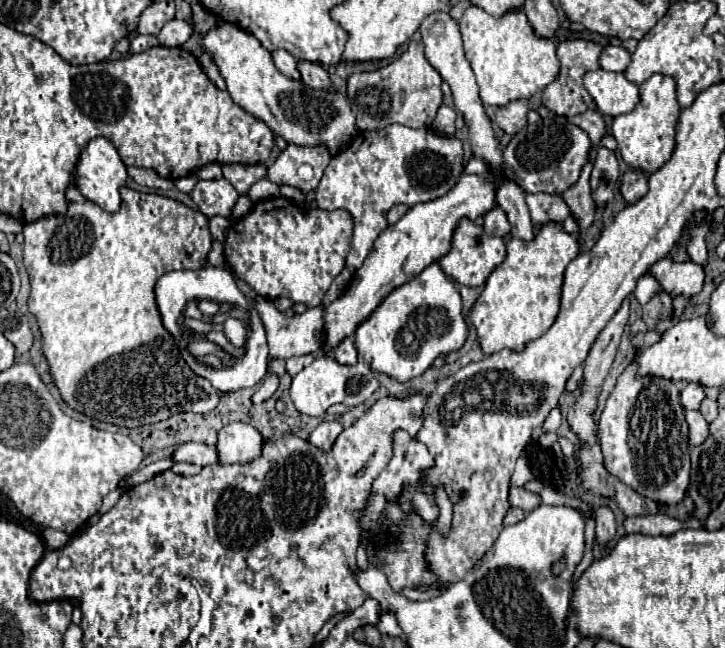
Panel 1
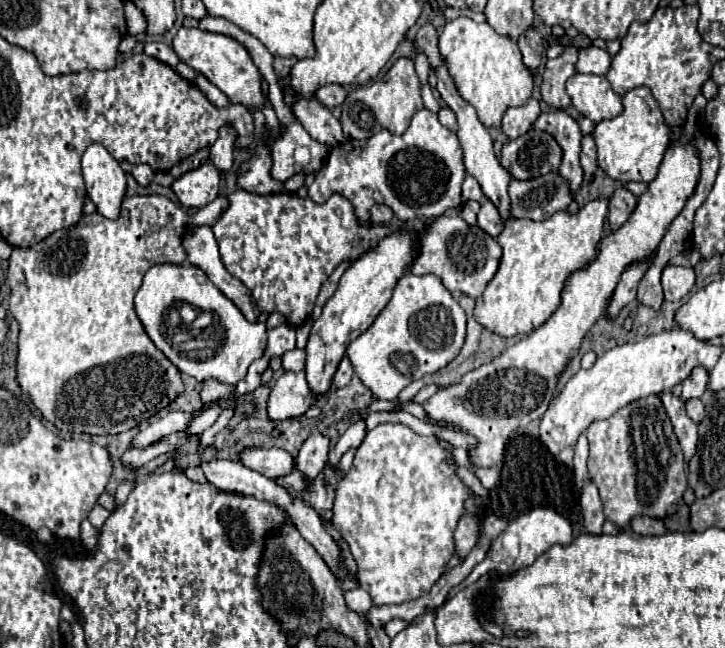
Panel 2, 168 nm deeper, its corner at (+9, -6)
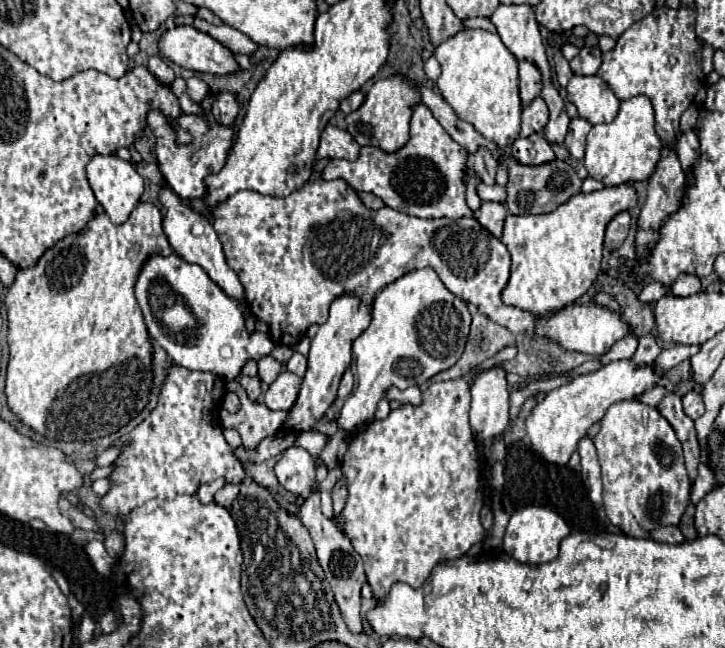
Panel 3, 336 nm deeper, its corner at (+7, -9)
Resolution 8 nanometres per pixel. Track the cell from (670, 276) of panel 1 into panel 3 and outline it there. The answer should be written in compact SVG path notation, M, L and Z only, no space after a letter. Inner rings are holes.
M681 275L671 285L671 295L675 295L675 297L689 297L699 291L701 291L701 283L695 275Z

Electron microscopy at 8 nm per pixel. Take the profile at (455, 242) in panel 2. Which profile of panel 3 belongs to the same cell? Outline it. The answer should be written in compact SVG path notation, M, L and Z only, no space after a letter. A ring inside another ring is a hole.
M317 179L315 183L307 183L287 197L269 197L255 191L237 191L225 201L219 201L211 209L211 215L213 215L211 223L223 245L227 265L239 275L245 287L245 301L249 305L249 311L259 321L269 325L269 337L277 345L295 345L305 335L309 325L325 323L329 305L335 297L343 293L355 293L361 295L365 301L369 301L385 285L393 283L395 279L403 277L409 271L423 267L435 269L443 285L453 295L461 297L467 303L477 305L483 315L487 315L489 319L497 321L499 325L507 327L513 333L547 335L571 351L591 355L607 353L615 341L629 335L629 325L623 323L617 313L599 305L565 307L559 311L559 315L553 315L543 321L539 321L535 315L527 311L503 305L501 291L509 279L511 257L507 247L497 237L493 237L485 227L481 227L477 219L473 217L463 217L457 221L447 217L419 219L399 213L391 207L373 211L361 203L359 195L343 179L335 181ZM263 221L269 221L265 229L265 261L263 261ZM263 275L273 287L263 287Z

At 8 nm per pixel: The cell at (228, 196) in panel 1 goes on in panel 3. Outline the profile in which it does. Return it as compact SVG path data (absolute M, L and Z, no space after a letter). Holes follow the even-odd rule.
M207 95L205 101L201 103L201 107L205 109L205 115L209 121L205 121L203 117L197 115L181 115L181 119L177 121L179 127L187 129L193 135L193 143L185 145L185 147L177 147L175 145L175 133L173 127L165 121L165 117L157 111L149 113L149 127L157 139L157 159L159 159L159 171L165 179L165 183L177 193L177 197L181 199L199 199L207 193L207 185L205 185L205 177L219 173L223 169L223 163L227 161L229 149L231 149L231 137L233 137L233 129L231 127L221 127L215 123L215 119L211 117L209 109L211 109L211 101L213 95Z

